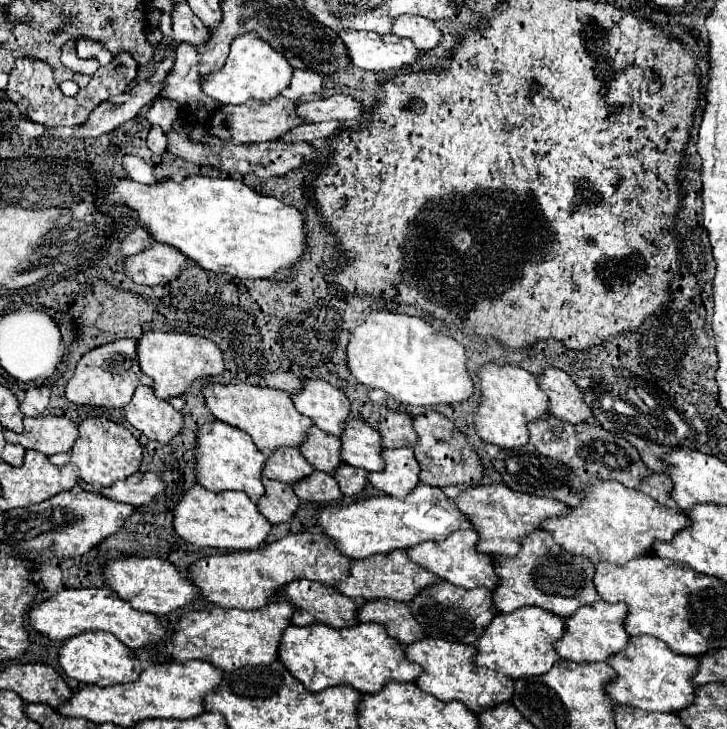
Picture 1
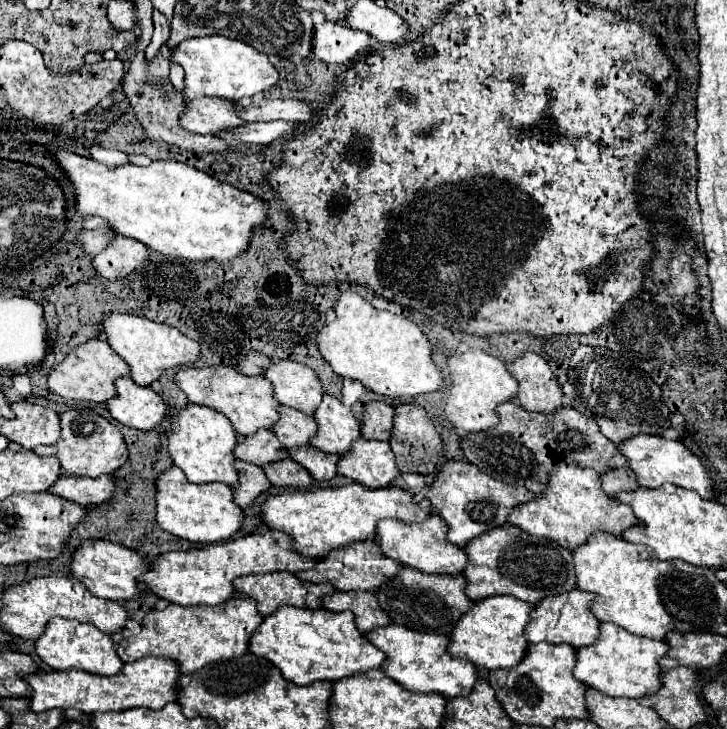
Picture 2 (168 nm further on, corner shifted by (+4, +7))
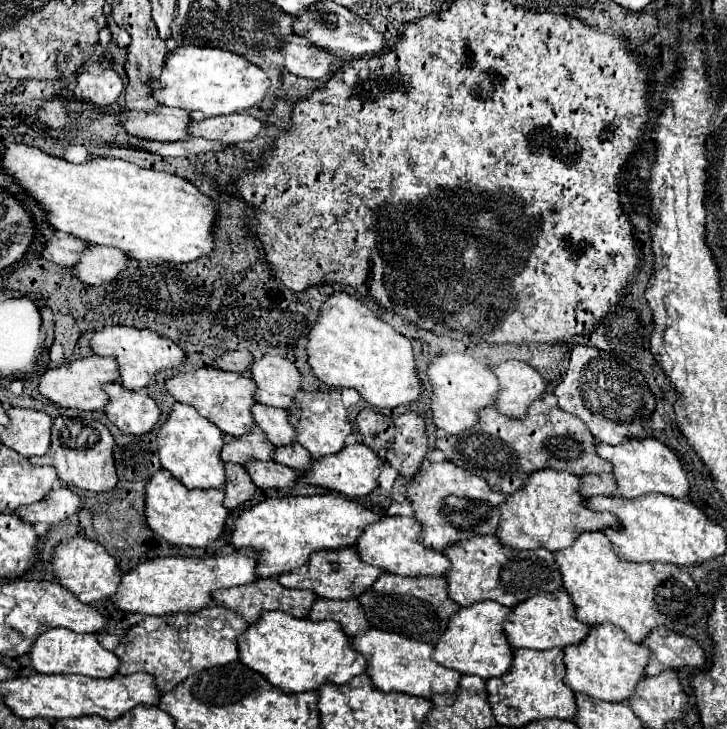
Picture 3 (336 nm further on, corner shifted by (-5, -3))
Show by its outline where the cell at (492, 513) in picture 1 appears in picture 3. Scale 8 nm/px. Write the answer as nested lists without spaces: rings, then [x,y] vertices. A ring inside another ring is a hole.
[[[422,462],[420,472],[408,488],[408,498],[416,510],[416,520],[422,522],[424,532],[420,542],[434,550],[444,550],[450,544],[470,540],[474,536],[494,534],[500,524],[500,508],[506,496],[490,490],[484,478],[448,462]]]

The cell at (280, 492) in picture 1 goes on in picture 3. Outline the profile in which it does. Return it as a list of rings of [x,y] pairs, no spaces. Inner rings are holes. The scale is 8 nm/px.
[[[226,462],[226,478],[228,478],[228,486],[226,486],[226,498],[224,498],[224,506],[228,510],[242,506],[244,502],[248,502],[254,494],[256,494],[256,484],[250,480],[250,474],[246,472],[246,468],[242,468],[240,464],[230,464]]]

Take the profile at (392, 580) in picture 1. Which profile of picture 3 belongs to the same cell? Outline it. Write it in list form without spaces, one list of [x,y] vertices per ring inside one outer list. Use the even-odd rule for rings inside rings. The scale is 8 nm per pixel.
[[[340,548],[340,550],[312,554],[312,558],[306,566],[302,566],[300,570],[278,576],[278,582],[282,582],[282,586],[286,586],[286,588],[308,588],[308,590],[316,592],[320,598],[346,600],[346,598],[358,598],[360,594],[364,594],[384,572],[386,570],[380,570],[380,568],[370,566],[366,562],[360,562],[358,550]]]

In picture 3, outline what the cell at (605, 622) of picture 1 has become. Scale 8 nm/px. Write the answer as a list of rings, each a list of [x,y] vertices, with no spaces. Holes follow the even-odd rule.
[[[566,592],[560,594],[538,594],[528,602],[512,608],[510,620],[506,624],[506,636],[510,646],[514,648],[534,648],[534,650],[550,650],[550,648],[566,648],[586,640],[590,626],[576,620],[576,606],[572,606],[572,598]]]

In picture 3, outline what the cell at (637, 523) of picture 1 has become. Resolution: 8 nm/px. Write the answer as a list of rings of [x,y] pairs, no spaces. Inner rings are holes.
[[[540,470],[532,474],[526,486],[518,490],[518,494],[508,496],[500,510],[502,518],[496,536],[512,548],[546,548],[556,552],[572,546],[580,532],[602,532],[606,526],[618,526],[616,516],[594,512],[584,504],[578,476],[560,470]]]

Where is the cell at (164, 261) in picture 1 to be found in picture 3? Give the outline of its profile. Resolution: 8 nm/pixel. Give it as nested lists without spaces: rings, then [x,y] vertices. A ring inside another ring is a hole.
[[[90,246],[72,272],[90,286],[102,286],[118,280],[118,276],[128,268],[128,262],[130,258],[118,248]]]

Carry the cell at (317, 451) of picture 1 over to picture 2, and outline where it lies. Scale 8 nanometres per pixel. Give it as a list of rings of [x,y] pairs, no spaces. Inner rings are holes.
[[[279,406],[279,420],[273,432],[285,448],[307,446],[309,438],[315,434],[315,420],[295,408]]]

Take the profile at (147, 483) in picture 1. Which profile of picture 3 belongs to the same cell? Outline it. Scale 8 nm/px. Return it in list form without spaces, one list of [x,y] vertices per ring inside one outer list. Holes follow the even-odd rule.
[[[56,488],[44,500],[32,506],[20,506],[16,514],[32,524],[38,524],[38,522],[58,524],[66,516],[72,516],[74,512],[78,512],[80,508],[82,508],[82,498],[76,492],[72,492],[70,488]]]

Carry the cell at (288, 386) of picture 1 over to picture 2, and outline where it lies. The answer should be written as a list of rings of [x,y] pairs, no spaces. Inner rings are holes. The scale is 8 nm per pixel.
[[[249,352],[243,360],[241,366],[237,368],[239,372],[247,374],[247,376],[255,376],[255,374],[263,374],[263,368],[267,368],[271,364],[271,360],[265,354],[259,352]]]

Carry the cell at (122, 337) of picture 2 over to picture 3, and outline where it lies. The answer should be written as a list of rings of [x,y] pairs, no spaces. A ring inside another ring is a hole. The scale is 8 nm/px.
[[[106,326],[92,336],[92,350],[100,356],[114,356],[120,364],[120,384],[128,390],[142,390],[150,384],[156,372],[182,366],[186,352],[170,338],[164,338],[148,328],[134,326]]]

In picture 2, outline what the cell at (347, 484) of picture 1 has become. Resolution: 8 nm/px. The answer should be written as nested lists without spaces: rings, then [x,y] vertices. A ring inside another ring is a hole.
[[[303,446],[303,448],[291,448],[289,458],[299,462],[315,480],[329,480],[337,476],[337,462],[339,462],[337,454],[327,454],[313,446]]]

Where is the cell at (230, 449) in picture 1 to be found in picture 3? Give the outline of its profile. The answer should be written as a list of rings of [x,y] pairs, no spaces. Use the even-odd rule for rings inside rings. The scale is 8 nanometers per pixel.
[[[180,402],[174,404],[166,424],[158,430],[160,462],[186,488],[200,488],[200,490],[224,488],[226,472],[224,472],[224,462],[220,458],[220,450],[224,444],[226,444],[224,432],[214,422],[200,416],[192,406]]]

